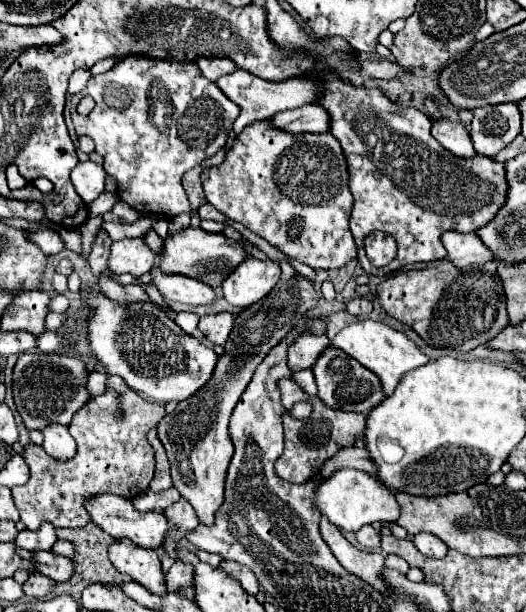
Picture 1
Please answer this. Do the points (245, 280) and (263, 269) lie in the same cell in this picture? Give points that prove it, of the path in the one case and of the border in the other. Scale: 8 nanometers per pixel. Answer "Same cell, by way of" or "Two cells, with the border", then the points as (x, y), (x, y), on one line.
Same cell, by way of (254, 271)

